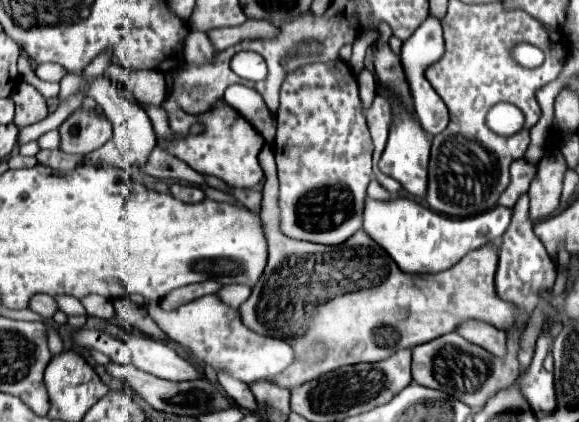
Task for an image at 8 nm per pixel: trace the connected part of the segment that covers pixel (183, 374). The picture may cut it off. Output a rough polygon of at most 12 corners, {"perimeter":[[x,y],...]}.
{"perimeter":[[139,332],[127,344],[139,370],[173,382],[203,378],[169,344]]}

